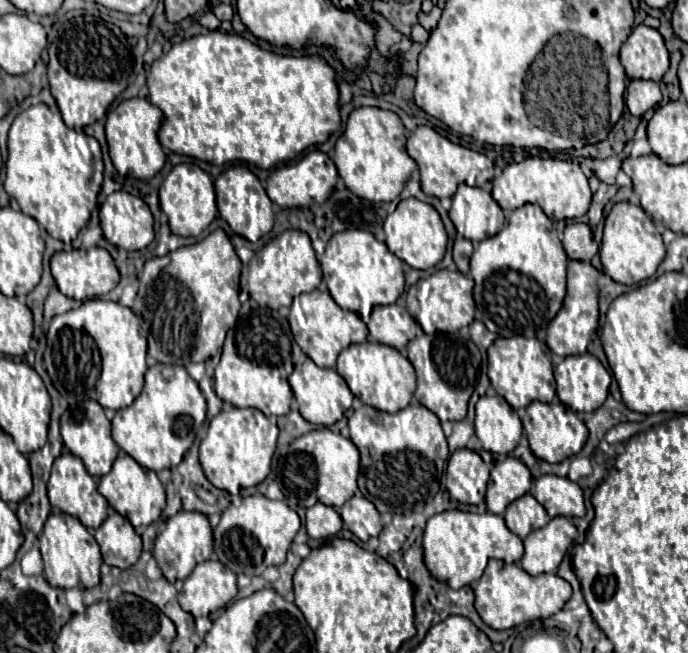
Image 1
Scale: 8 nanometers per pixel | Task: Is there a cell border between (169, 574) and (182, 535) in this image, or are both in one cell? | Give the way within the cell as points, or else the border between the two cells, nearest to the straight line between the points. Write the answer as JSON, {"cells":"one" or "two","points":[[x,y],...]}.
{"cells":"one","points":[[171,570],[181,565]]}

